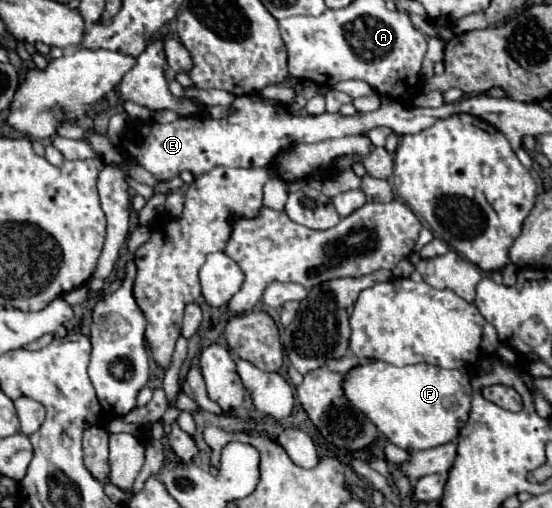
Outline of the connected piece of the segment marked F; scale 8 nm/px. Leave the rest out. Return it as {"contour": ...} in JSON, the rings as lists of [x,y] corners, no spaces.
{"contour":[[[372,361],[354,367],[344,381],[344,393],[386,435],[386,439],[406,451],[432,449],[458,437],[470,413],[470,375],[460,369],[440,369],[418,363],[394,367],[384,361]]]}

